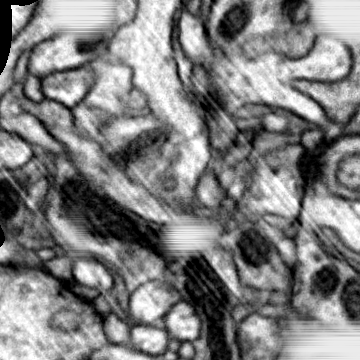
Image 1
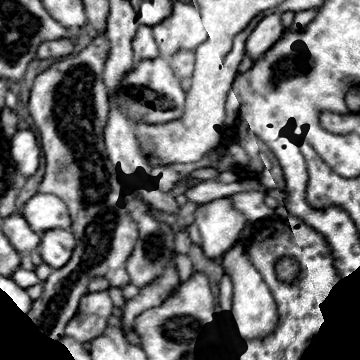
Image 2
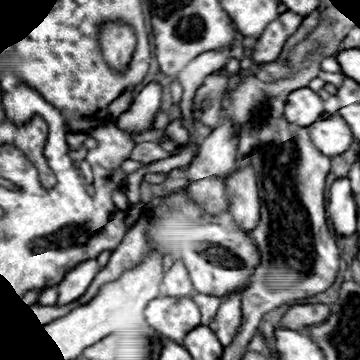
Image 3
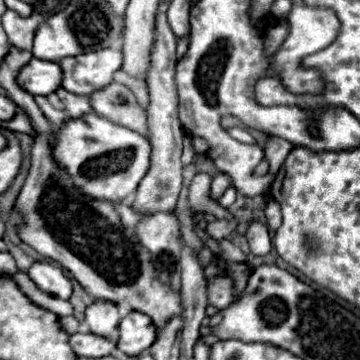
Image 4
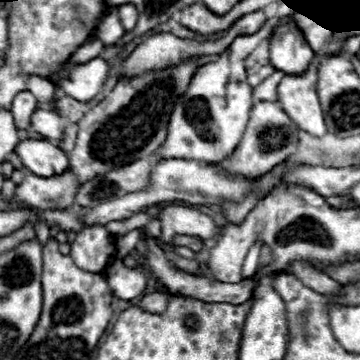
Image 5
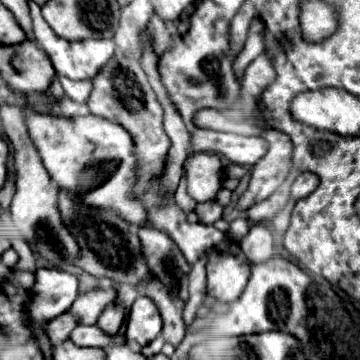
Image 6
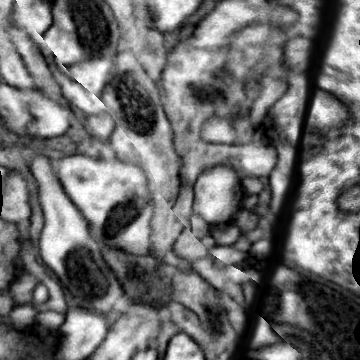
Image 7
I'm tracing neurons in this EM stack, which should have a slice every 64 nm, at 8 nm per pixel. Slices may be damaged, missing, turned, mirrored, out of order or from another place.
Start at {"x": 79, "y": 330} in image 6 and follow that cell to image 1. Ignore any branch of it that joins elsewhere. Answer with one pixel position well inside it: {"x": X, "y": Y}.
{"x": 152, "y": 341}

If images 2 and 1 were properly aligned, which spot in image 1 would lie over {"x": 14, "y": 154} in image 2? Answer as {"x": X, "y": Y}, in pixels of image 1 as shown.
{"x": 85, "y": 287}

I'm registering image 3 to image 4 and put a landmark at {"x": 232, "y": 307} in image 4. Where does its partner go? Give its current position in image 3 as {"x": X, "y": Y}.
{"x": 218, "y": 57}

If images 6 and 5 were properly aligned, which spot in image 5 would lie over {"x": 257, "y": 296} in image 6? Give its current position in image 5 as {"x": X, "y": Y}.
{"x": 77, "y": 285}

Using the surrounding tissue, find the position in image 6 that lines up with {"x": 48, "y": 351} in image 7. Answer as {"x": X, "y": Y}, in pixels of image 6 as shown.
{"x": 15, "y": 308}

